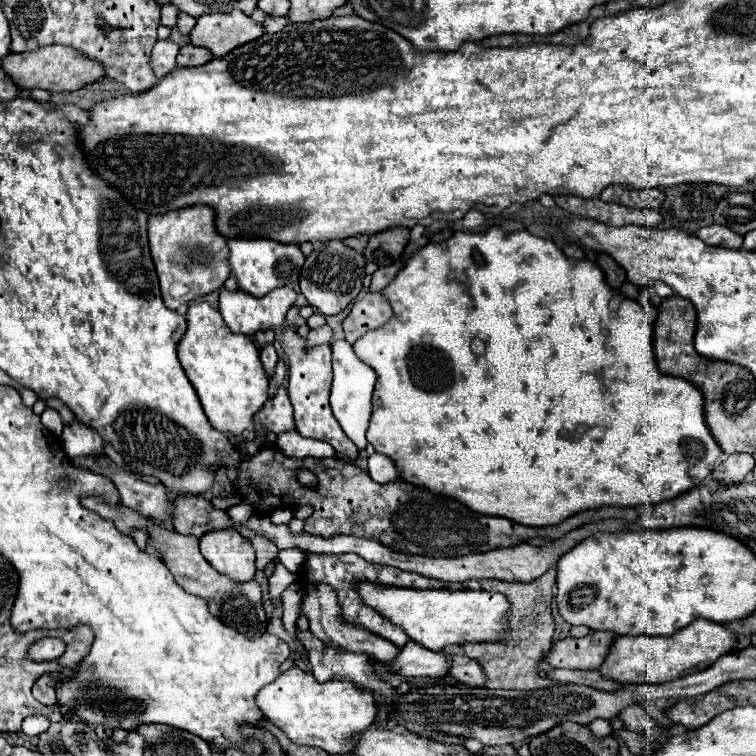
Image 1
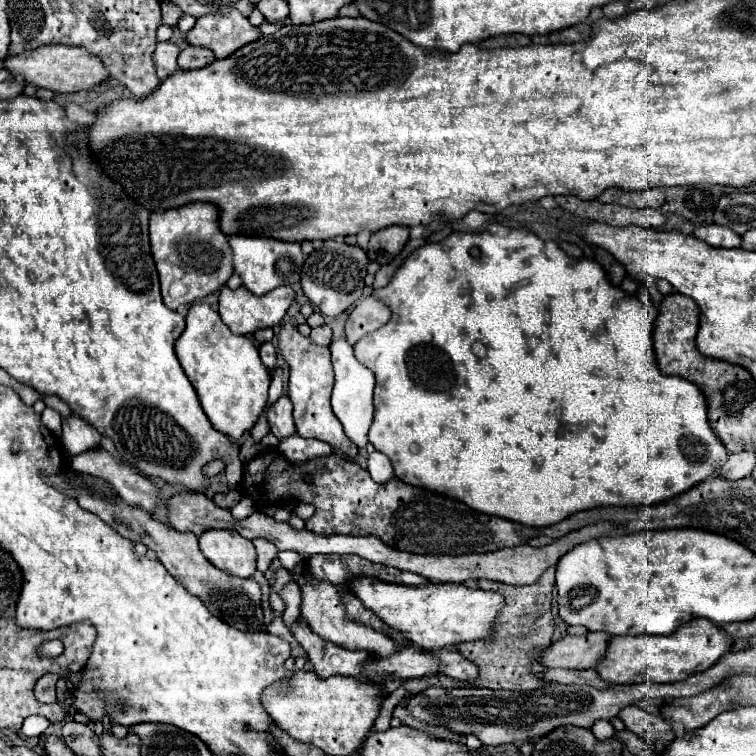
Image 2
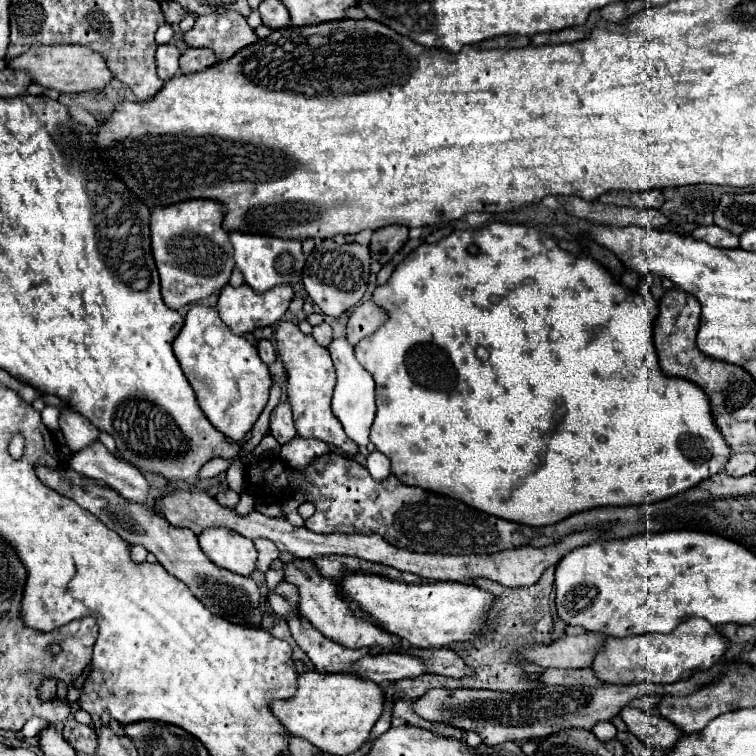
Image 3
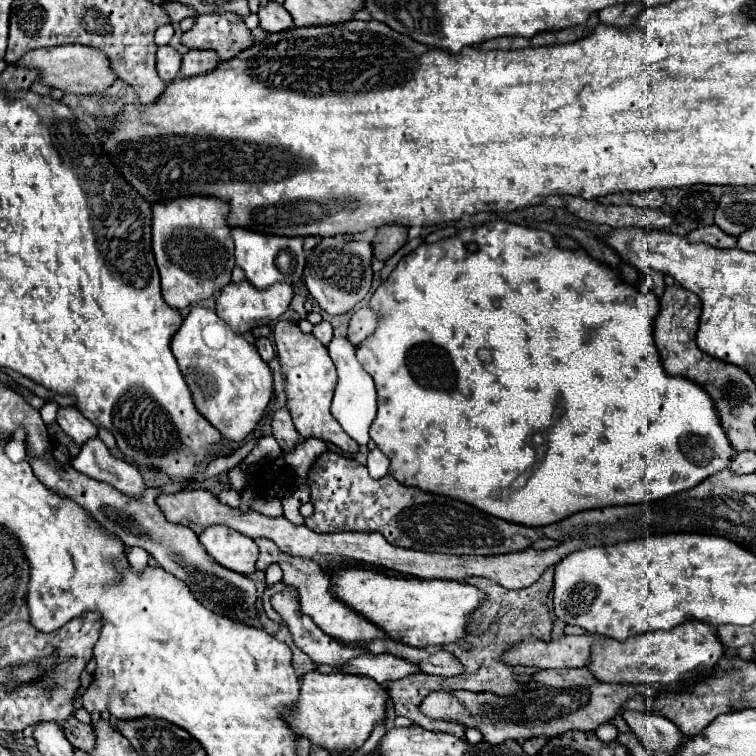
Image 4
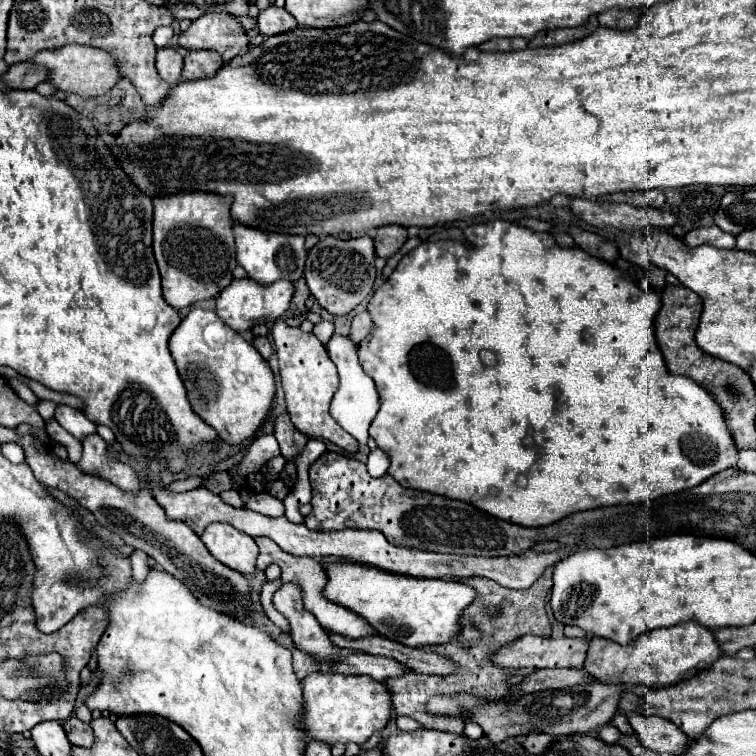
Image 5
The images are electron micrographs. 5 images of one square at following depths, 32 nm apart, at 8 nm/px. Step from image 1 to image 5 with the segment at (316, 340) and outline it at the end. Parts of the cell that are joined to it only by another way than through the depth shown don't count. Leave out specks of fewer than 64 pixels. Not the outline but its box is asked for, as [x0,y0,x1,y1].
[312,320,332,344]

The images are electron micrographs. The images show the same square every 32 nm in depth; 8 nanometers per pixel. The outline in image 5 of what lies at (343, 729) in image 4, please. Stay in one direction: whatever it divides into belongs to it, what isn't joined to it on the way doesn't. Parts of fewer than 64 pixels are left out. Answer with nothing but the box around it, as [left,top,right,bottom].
[304,672,392,746]

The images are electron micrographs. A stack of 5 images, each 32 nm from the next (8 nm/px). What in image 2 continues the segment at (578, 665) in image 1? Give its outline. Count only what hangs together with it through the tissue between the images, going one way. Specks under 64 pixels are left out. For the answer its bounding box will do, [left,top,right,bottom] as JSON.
[536,632,610,668]

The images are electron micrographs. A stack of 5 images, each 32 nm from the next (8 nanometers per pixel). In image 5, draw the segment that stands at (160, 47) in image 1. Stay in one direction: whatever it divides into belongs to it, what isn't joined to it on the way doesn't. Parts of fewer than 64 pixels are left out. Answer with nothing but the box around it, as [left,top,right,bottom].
[156,48,184,84]

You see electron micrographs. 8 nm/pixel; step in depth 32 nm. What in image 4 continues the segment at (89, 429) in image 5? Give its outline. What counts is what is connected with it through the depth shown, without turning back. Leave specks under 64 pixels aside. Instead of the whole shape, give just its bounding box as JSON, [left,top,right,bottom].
[56,408,98,446]

